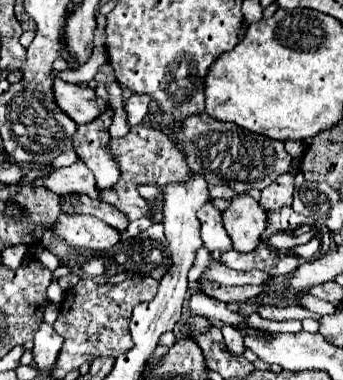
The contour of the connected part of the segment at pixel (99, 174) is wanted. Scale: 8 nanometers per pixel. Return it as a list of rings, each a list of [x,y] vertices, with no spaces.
[[[104,106],[98,118],[88,124],[80,124],[74,134],[74,152],[92,170],[98,188],[110,188],[118,182],[118,166],[110,154],[106,154],[106,140],[110,140],[108,126],[112,122],[114,110]]]

